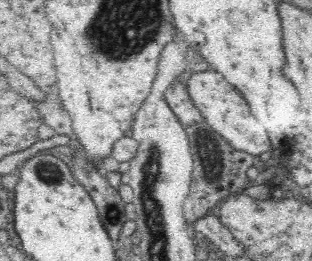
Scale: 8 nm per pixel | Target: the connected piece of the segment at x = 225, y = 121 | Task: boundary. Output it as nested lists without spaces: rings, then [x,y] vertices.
[[[205,67],[196,72],[195,75],[191,75],[185,86],[192,102],[200,110],[204,120],[223,138],[229,140],[235,148],[254,156],[259,156],[271,149],[269,138],[253,122],[253,115],[250,113],[245,98],[224,79],[221,73]]]

